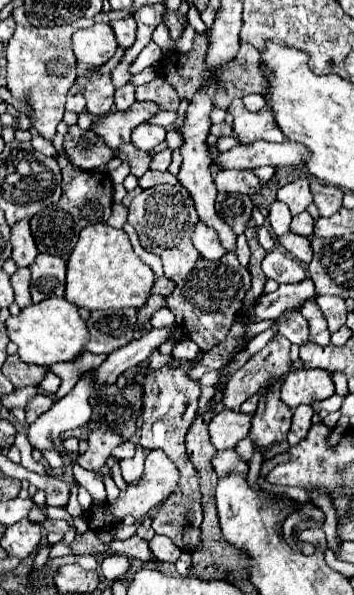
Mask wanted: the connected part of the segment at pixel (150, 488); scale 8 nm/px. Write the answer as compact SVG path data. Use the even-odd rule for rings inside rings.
M154 449L148 453L146 457L146 469L144 469L144 477L138 485L128 485L128 489L124 493L120 493L118 501L114 505L104 505L104 507L92 507L90 511L84 513L88 525L92 529L108 529L112 527L112 523L116 519L124 519L126 515L132 515L134 519L142 521L146 519L154 507L158 507L160 503L164 503L164 499L168 499L168 495L172 495L176 491L178 485L178 467L168 459L168 455L164 455L164 451Z

